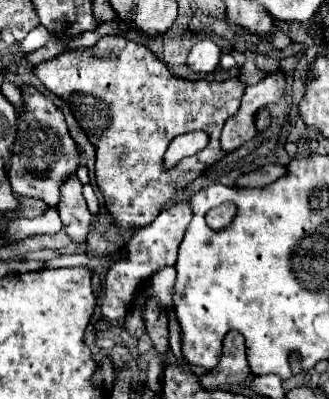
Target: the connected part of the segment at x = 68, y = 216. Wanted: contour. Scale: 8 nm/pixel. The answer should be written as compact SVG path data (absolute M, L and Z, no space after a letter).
M74 176L62 184L62 200L56 206L60 220L64 224L64 232L76 244L86 244L88 230L92 226L92 214L86 208L86 200L82 196L82 184Z

